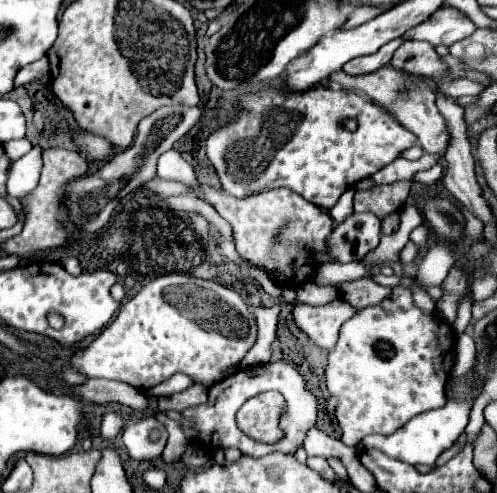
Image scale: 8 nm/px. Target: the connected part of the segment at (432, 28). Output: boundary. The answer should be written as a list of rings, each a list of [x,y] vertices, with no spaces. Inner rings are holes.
[[[448,5],[410,29],[406,35],[402,35],[402,39],[414,39],[414,41],[426,41],[430,45],[450,47],[452,43],[470,37],[474,31],[476,25],[472,25],[472,21],[464,13]]]

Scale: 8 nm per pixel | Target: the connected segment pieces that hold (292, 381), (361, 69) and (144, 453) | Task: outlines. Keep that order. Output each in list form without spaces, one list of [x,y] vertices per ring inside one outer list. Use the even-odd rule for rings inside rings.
[[[274,361],[274,363],[266,363],[260,367],[244,367],[238,369],[236,373],[224,377],[222,381],[218,381],[216,385],[212,385],[208,389],[208,401],[204,405],[196,405],[196,409],[186,409],[182,413],[182,417],[186,421],[194,421],[194,431],[196,431],[196,443],[208,447],[208,449],[226,449],[226,447],[234,447],[240,449],[244,455],[250,457],[264,457],[270,451],[280,451],[280,453],[288,453],[294,455],[302,445],[304,445],[304,437],[306,433],[316,425],[316,417],[318,417],[318,401],[316,397],[306,389],[306,381],[304,377],[286,361]],[[262,391],[280,391],[286,401],[288,401],[288,409],[286,409],[286,419],[282,421],[282,429],[284,429],[284,439],[278,445],[264,445],[264,443],[256,443],[250,437],[246,437],[242,431],[238,431],[236,427],[236,411],[254,395],[262,393]]]
[[[394,39],[394,41],[386,43],[386,45],[382,45],[372,55],[364,55],[364,57],[356,57],[356,61],[348,61],[348,65],[344,65],[344,71],[350,73],[350,75],[366,75],[366,73],[372,73],[372,71],[384,67],[392,59],[392,55],[394,55],[394,51],[398,47],[400,47],[400,39]]]
[[[144,415],[140,421],[124,427],[124,431],[122,431],[122,441],[128,449],[128,455],[138,461],[152,461],[152,459],[160,457],[166,447],[166,439],[168,439],[166,427],[154,415]],[[152,429],[160,431],[160,441],[156,441],[156,443],[152,443],[148,439]]]

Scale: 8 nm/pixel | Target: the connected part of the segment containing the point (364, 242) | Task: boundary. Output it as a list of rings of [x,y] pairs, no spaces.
[[[352,213],[328,237],[328,255],[336,263],[362,259],[380,243],[380,219],[372,213]]]

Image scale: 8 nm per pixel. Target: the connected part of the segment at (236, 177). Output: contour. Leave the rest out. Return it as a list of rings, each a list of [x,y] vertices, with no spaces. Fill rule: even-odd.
[[[316,85],[304,93],[284,93],[284,89],[262,87],[256,93],[238,97],[236,111],[232,117],[214,129],[206,139],[206,155],[214,165],[222,189],[234,197],[250,197],[268,189],[286,187],[306,197],[322,209],[336,205],[340,195],[364,177],[370,177],[390,161],[398,159],[400,153],[416,143],[414,133],[404,129],[388,111],[376,107],[368,97],[358,95],[340,87]],[[356,119],[358,129],[348,131],[342,121]]]

